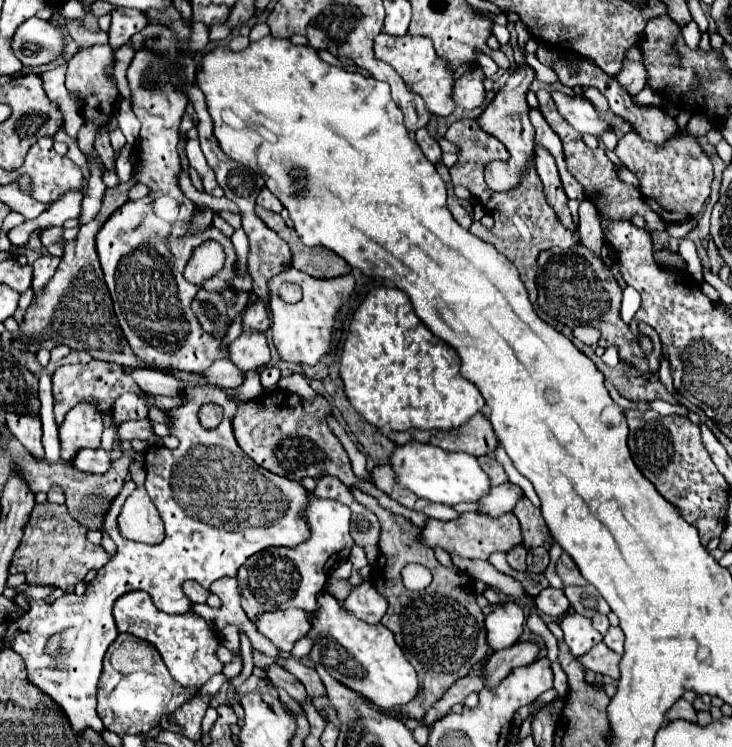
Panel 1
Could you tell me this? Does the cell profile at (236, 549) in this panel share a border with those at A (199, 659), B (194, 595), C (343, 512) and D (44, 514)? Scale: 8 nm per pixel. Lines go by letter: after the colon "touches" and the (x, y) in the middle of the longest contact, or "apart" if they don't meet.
A: touches (151, 602)
B: touches (195, 582)
C: touches (284, 546)
D: touches (105, 565)

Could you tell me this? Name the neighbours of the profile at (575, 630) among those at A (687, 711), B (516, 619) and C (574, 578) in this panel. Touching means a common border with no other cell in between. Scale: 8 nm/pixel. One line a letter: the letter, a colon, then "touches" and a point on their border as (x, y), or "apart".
A: apart
B: apart
C: apart

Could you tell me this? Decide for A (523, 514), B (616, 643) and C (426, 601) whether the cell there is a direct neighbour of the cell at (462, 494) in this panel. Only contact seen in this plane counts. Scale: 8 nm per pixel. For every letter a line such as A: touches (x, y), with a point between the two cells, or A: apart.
A: apart
B: apart
C: apart

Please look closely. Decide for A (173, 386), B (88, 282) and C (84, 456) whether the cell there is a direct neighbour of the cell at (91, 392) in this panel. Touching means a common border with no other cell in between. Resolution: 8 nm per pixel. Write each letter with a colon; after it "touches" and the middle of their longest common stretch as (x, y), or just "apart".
A: touches (135, 380)
B: touches (108, 361)
C: apart

